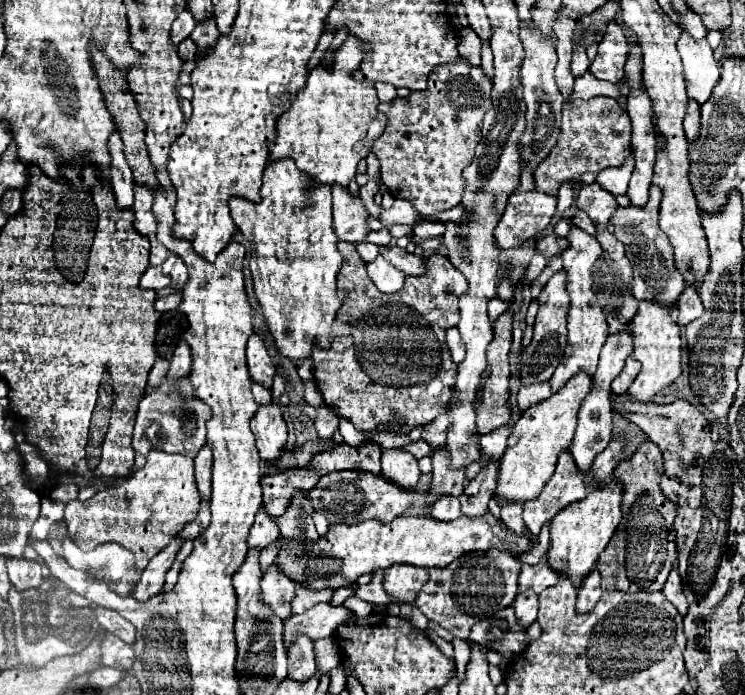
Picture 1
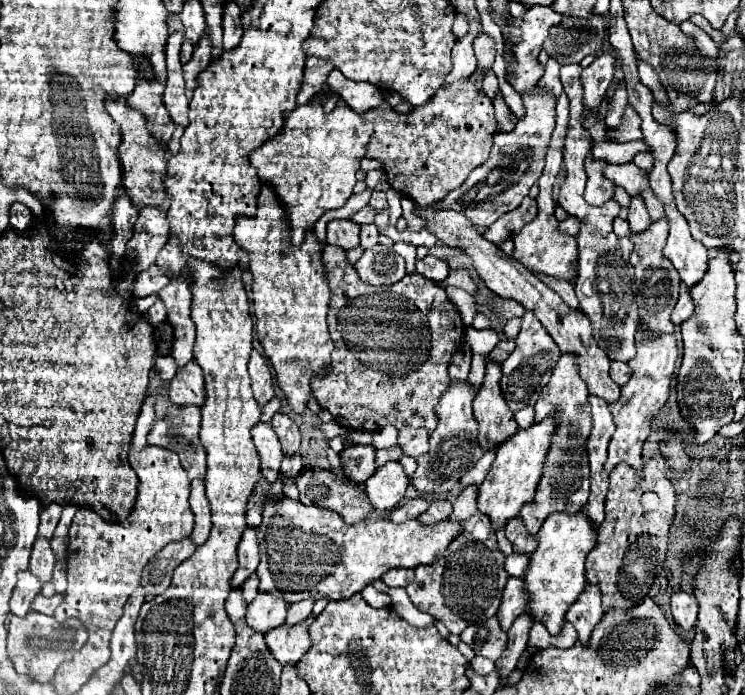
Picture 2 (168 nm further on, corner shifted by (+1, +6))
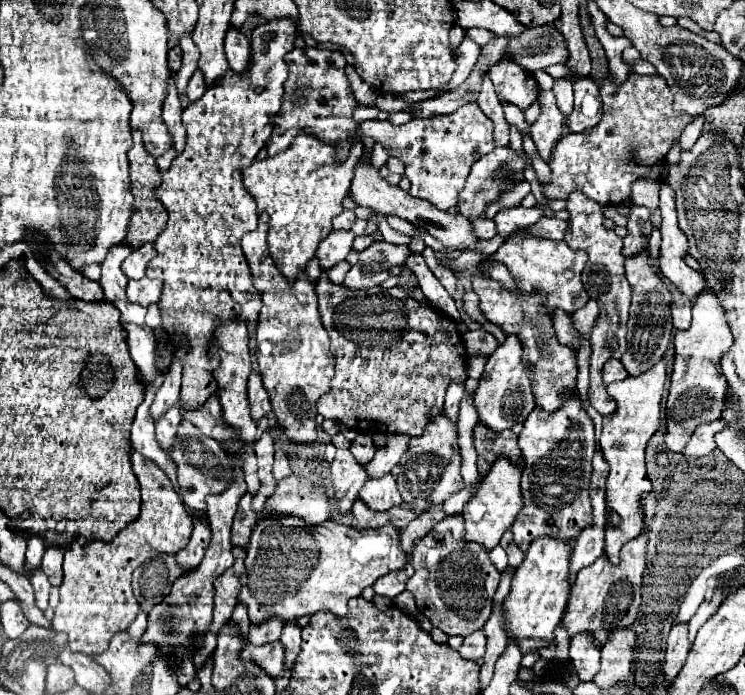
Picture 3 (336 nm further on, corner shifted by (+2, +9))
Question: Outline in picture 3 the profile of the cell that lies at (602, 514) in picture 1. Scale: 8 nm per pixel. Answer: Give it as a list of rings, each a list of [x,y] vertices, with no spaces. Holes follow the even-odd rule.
[[[538,537],[526,551],[522,565],[514,571],[510,593],[504,599],[506,631],[508,637],[518,639],[522,653],[548,647],[554,639],[554,629],[560,625],[566,603],[570,599],[568,573],[572,551],[572,541],[564,541],[558,537]]]

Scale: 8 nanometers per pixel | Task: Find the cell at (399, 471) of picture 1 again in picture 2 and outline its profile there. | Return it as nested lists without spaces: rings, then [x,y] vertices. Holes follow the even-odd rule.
[[[387,462],[365,482],[365,492],[375,510],[389,510],[405,498],[407,486],[409,478],[405,476],[403,466],[399,462]]]

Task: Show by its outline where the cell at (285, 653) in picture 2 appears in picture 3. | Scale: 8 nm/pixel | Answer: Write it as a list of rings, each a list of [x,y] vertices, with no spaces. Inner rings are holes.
[[[280,641],[264,643],[258,647],[248,645],[242,649],[242,659],[254,659],[254,663],[262,665],[262,669],[270,671],[270,675],[274,677],[284,673],[284,657],[286,657],[286,649],[282,647]]]

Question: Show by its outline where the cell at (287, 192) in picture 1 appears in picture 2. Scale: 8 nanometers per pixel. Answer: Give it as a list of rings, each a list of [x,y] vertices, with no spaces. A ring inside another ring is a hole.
[[[263,184],[261,188],[257,216],[241,216],[237,220],[235,242],[249,254],[257,338],[275,370],[277,386],[285,392],[287,404],[295,414],[303,414],[311,398],[311,376],[329,374],[333,352],[333,342],[325,320],[331,290],[327,286],[327,276],[321,262],[323,246],[317,242],[313,232],[307,232],[307,238],[299,248],[291,246],[287,214],[269,184]]]

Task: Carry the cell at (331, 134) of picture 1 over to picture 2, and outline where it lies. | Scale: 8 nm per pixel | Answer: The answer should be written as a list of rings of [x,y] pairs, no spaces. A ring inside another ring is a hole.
[[[319,98],[285,114],[283,130],[267,140],[251,154],[263,184],[269,184],[279,202],[285,204],[287,222],[291,226],[291,244],[299,246],[307,230],[327,212],[345,206],[357,184],[355,174],[365,156],[373,126],[363,120],[363,114],[353,112],[343,100],[331,114],[323,112]]]

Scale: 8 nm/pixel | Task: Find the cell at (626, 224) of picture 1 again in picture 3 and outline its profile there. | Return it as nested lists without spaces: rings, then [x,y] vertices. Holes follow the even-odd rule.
[[[648,245],[638,251],[636,255],[626,257],[626,277],[632,287],[632,305],[630,305],[630,319],[628,319],[628,335],[630,335],[630,347],[622,355],[622,365],[630,375],[638,375],[646,369],[650,369],[668,349],[674,325],[670,323],[670,281],[662,279],[656,273],[656,267],[652,265],[652,255],[648,251]]]

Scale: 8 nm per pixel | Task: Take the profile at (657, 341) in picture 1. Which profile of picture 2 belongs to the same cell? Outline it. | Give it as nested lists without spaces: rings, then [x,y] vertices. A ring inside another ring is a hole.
[[[639,328],[635,334],[635,340],[637,340],[637,354],[633,360],[627,362],[629,368],[633,370],[631,380],[625,386],[621,386],[619,402],[609,404],[617,430],[609,442],[609,458],[605,462],[607,472],[611,472],[619,464],[629,464],[633,470],[639,470],[639,474],[643,474],[641,448],[651,432],[653,416],[665,406],[665,402],[669,398],[669,382],[671,382],[671,374],[675,370],[677,342],[675,342],[673,334],[661,334],[661,336],[653,338],[653,336],[649,336],[649,332]]]

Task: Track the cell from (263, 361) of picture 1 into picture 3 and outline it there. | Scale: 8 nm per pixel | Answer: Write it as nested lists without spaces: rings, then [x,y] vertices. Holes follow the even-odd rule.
[[[252,371],[250,377],[248,377],[248,399],[250,399],[250,409],[252,409],[252,419],[254,421],[268,415],[270,397],[268,397],[268,391],[266,391],[258,371]]]

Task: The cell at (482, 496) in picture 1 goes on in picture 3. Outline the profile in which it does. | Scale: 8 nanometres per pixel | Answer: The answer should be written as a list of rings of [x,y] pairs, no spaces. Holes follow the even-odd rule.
[[[448,515],[434,531],[422,537],[410,559],[414,575],[406,583],[416,599],[418,611],[426,615],[434,627],[448,635],[470,635],[484,627],[492,611],[492,599],[500,583],[500,573],[480,543],[464,541],[464,517]]]

